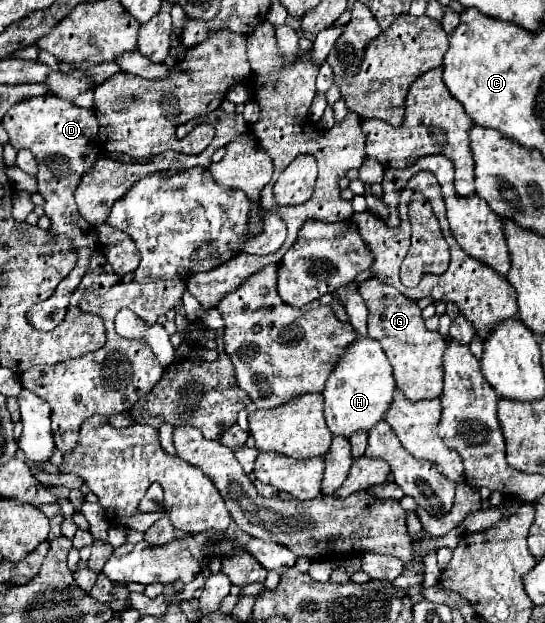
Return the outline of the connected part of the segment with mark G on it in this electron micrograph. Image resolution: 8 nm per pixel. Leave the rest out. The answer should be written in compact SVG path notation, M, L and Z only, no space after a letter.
M370 278L358 286L360 296L366 300L368 306L368 336L378 340L394 368L394 378L398 390L408 400L432 400L442 396L442 356L448 344L438 332L426 330L424 318L416 302L402 296L390 284L384 284L378 278Z

